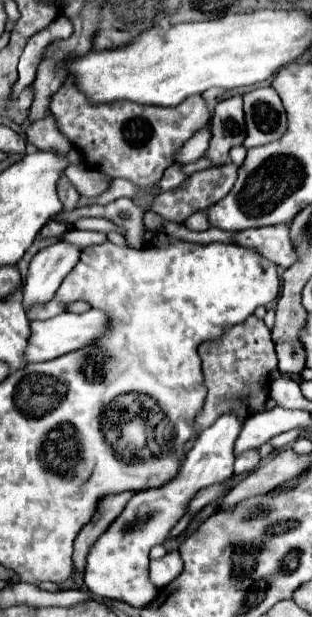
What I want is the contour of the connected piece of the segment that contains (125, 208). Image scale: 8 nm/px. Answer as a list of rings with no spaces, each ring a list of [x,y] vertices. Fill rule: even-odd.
[[[122,197],[108,205],[92,205],[92,207],[76,209],[76,211],[72,211],[70,221],[76,217],[104,217],[124,229],[124,237],[130,247],[140,247],[146,231],[143,223],[144,214],[145,211],[138,205],[134,205],[130,199]]]

